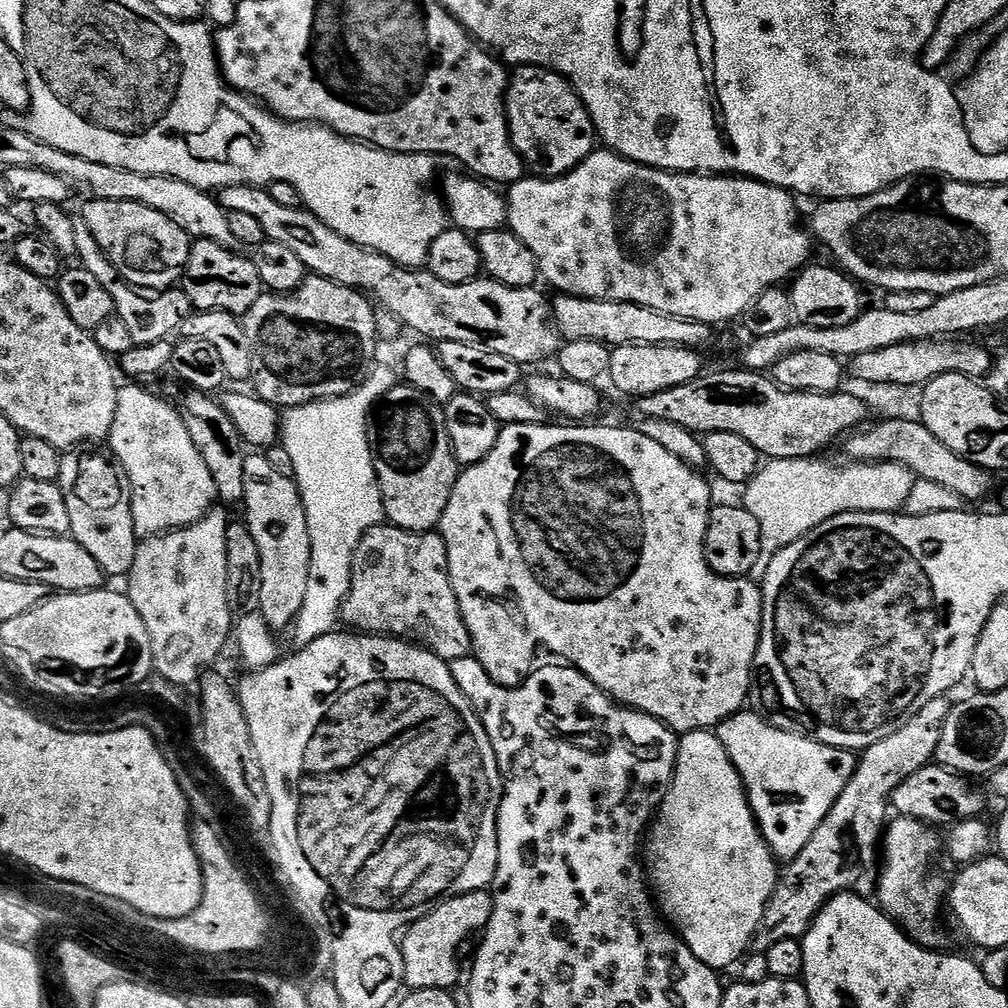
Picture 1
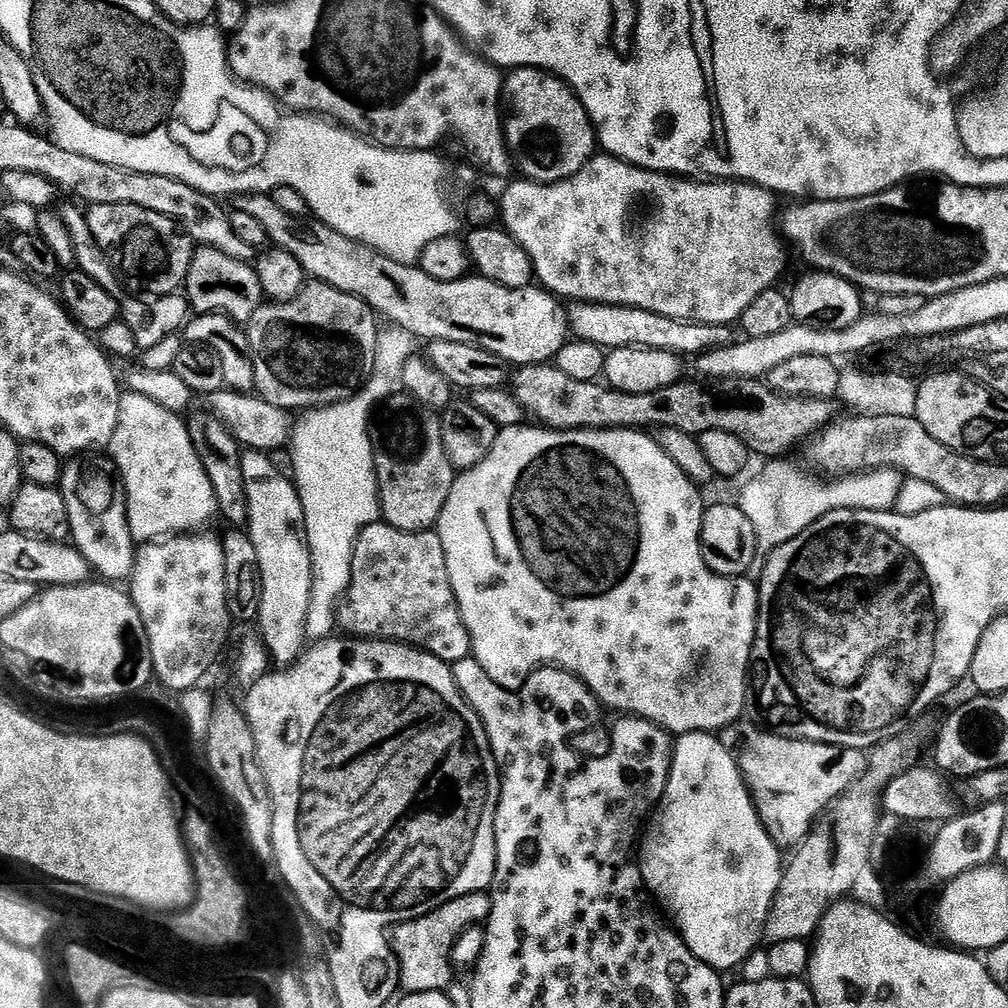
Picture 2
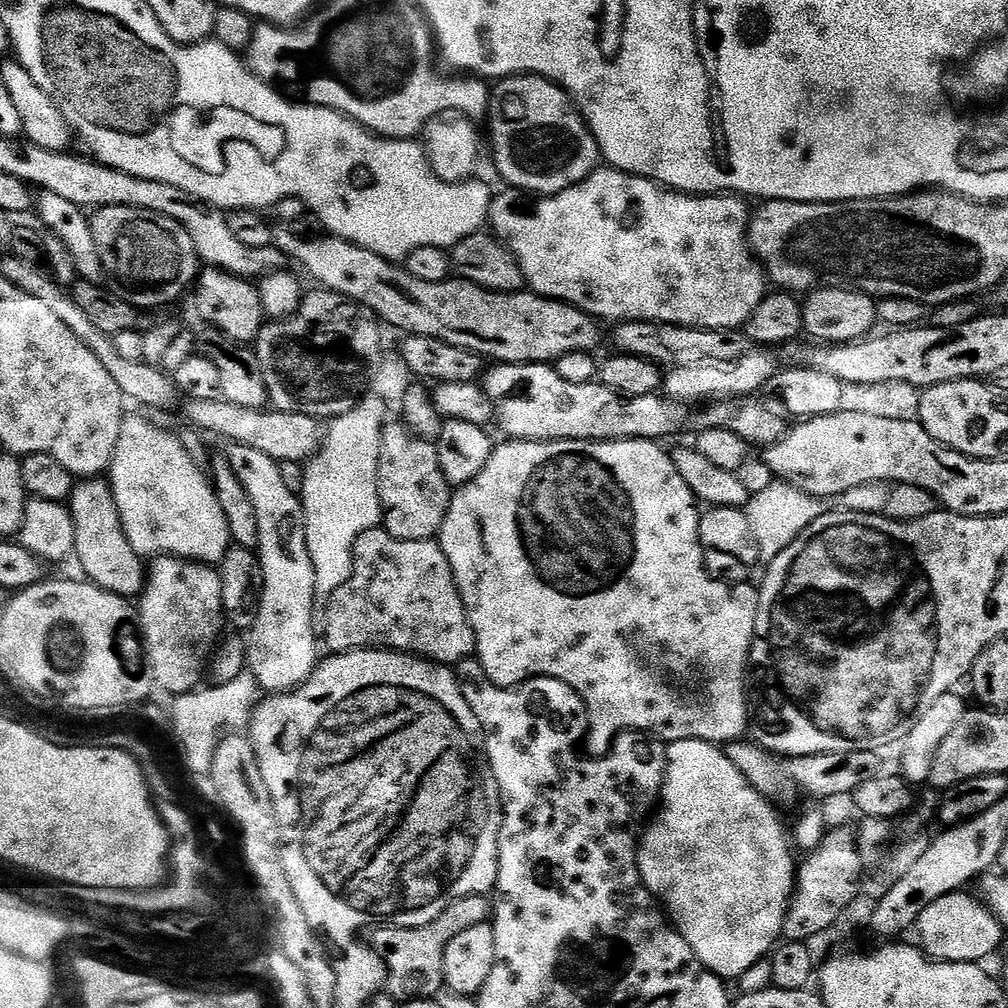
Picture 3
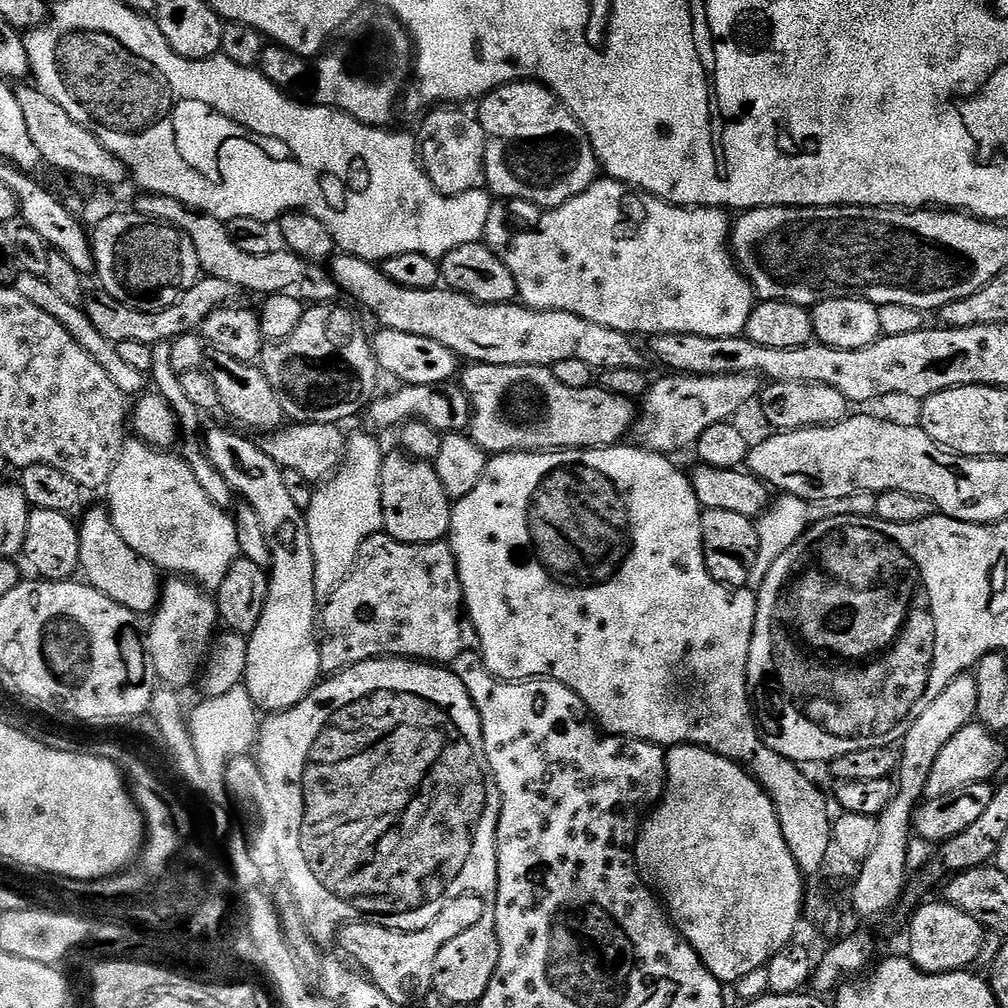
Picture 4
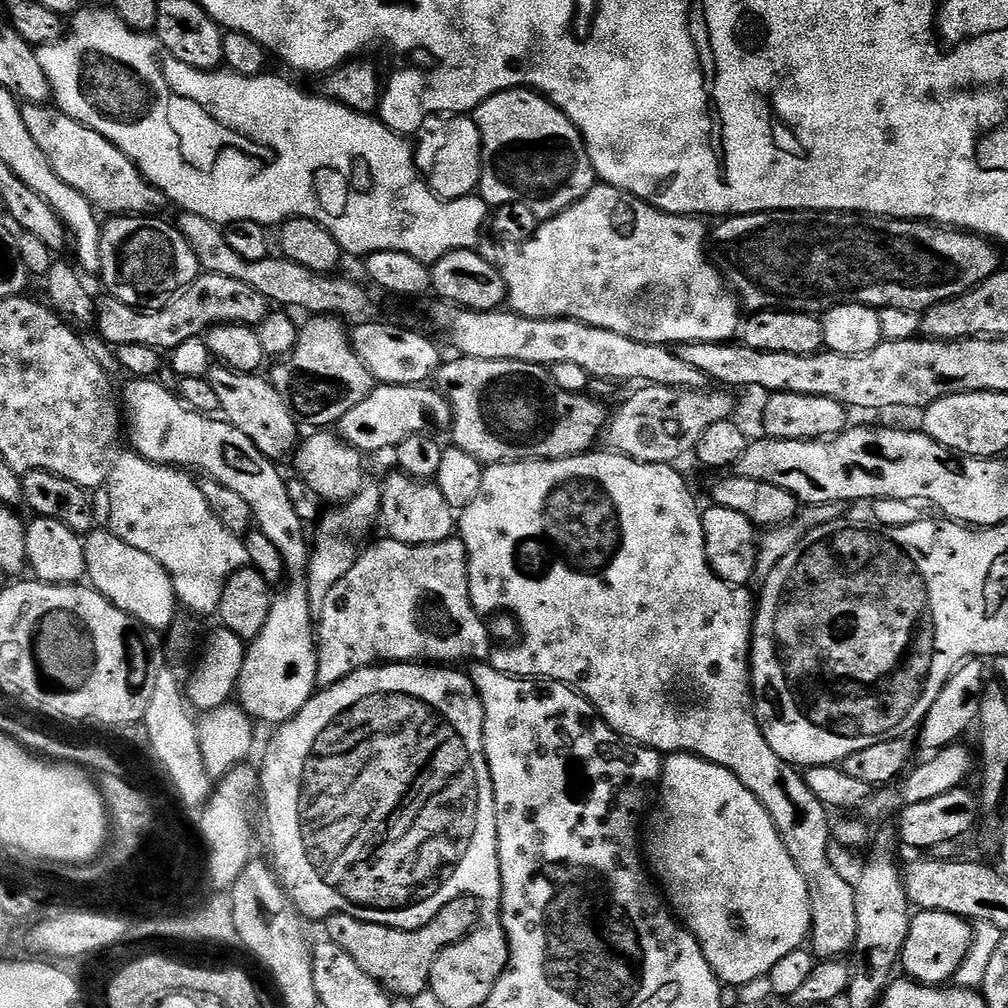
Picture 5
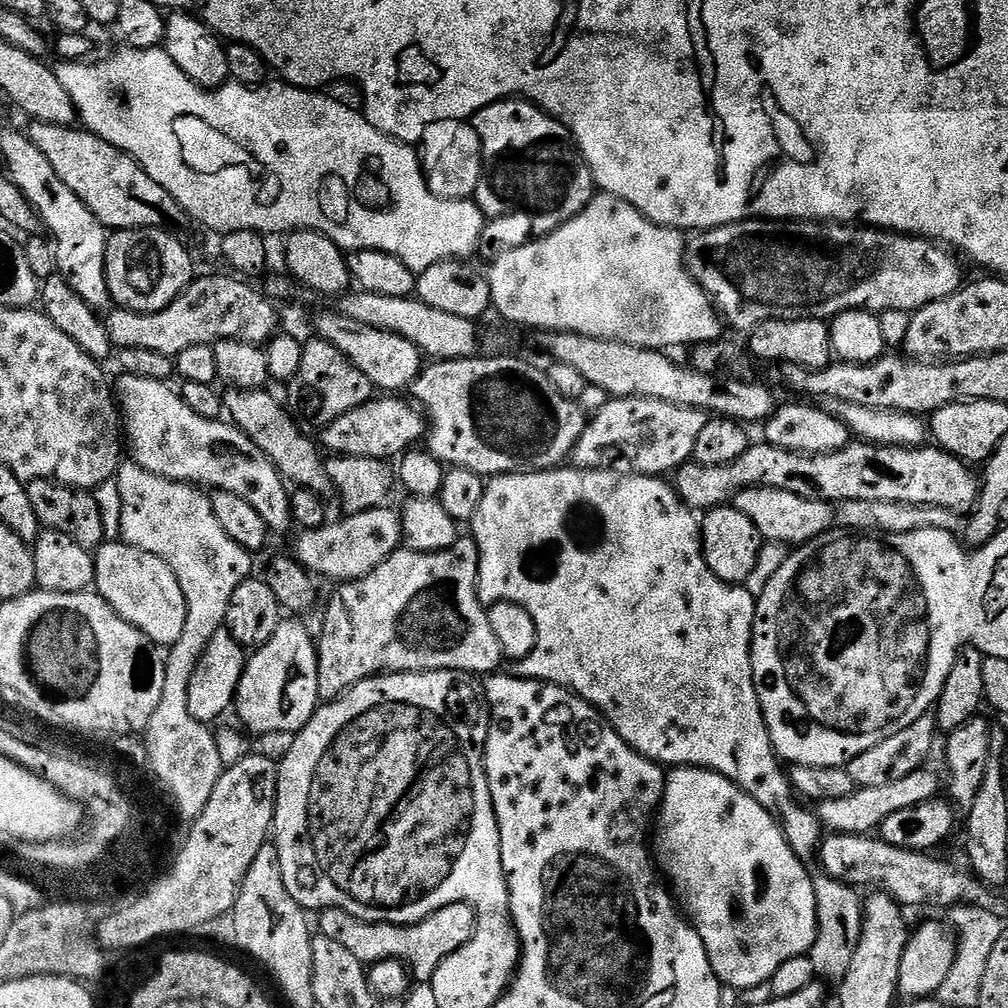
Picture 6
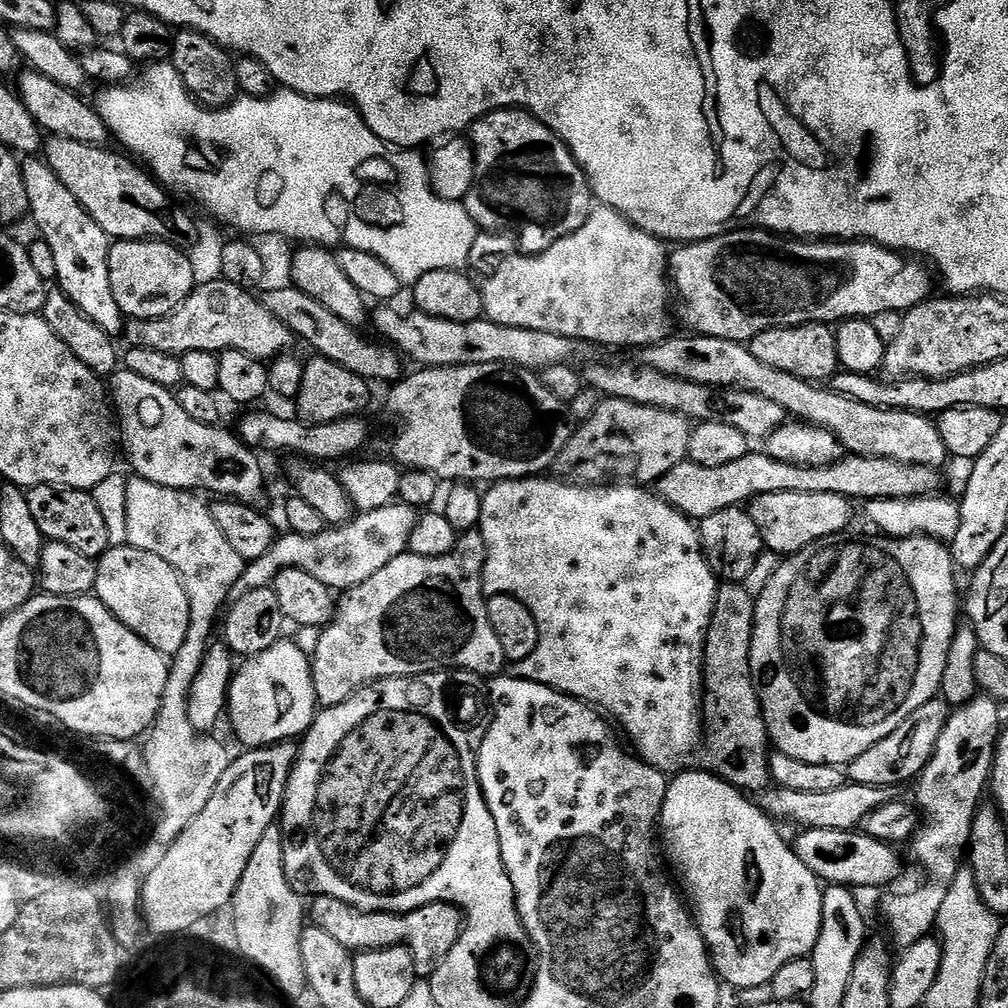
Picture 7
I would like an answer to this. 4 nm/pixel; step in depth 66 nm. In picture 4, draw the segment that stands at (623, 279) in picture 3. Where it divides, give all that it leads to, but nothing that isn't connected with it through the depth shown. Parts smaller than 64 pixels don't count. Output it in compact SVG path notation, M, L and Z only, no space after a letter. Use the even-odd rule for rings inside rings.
M598 178L582 194L567 200L562 206L547 209L540 220L540 229L537 232L520 232L516 237L508 233L508 224L504 219L508 212L500 202L493 203L490 218L486 218L486 230L483 243L488 245L499 260L502 260L514 274L516 295L519 303L528 308L537 310L562 310L570 314L578 314L578 318L586 318L598 326L606 326L610 330L618 330L633 337L661 336L662 334L702 334L706 338L726 338L727 336L741 335L750 318L754 307L754 293L744 273L740 271L732 254L730 240L730 216L723 208L680 208L677 204L668 204L656 196L649 196L620 180Z

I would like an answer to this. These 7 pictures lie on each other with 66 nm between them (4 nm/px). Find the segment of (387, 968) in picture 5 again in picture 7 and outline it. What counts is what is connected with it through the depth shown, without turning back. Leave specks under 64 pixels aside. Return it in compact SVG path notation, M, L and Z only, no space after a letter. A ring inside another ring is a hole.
M313 896L310 900L310 920L350 953L406 947L412 950L417 965L432 966L443 961L460 941L466 916L455 904L431 904L413 912L362 912L338 898Z

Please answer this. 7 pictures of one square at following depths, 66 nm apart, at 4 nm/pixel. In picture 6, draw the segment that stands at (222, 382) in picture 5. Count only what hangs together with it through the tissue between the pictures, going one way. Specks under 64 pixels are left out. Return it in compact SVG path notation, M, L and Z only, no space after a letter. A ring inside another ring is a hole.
M233 388L223 393L222 399L224 412L232 415L229 416L231 423L256 443L258 450L266 454L266 458L289 485L310 490L321 498L332 492L326 462L317 441L300 433L301 425L293 419L289 409L281 401L280 405L268 390Z

